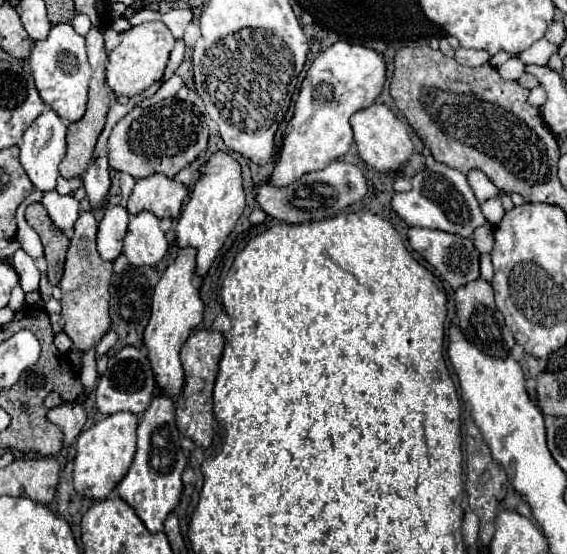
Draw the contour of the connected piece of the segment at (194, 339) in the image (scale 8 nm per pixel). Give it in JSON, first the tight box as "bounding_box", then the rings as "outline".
{"bounding_box":[175,329,223,449],"outline":[[[201,329],[189,335],[189,339],[181,347],[181,363],[185,371],[185,387],[179,393],[175,401],[175,419],[177,419],[177,429],[181,435],[189,437],[197,447],[207,449],[213,439],[213,385],[215,377],[219,371],[219,361],[223,355],[223,335],[219,331],[211,329]]]}

